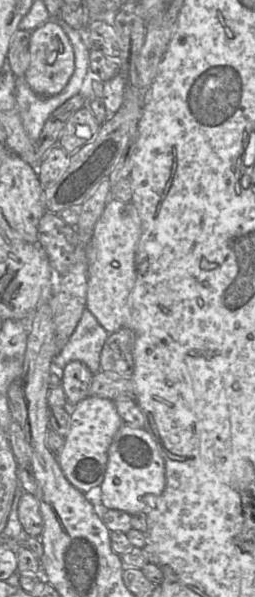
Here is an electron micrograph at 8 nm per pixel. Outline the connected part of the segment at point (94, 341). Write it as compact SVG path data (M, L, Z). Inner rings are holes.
M87 309L67 343L53 360L56 367L64 368L71 361L84 363L94 374L100 371L100 355L108 332Z

